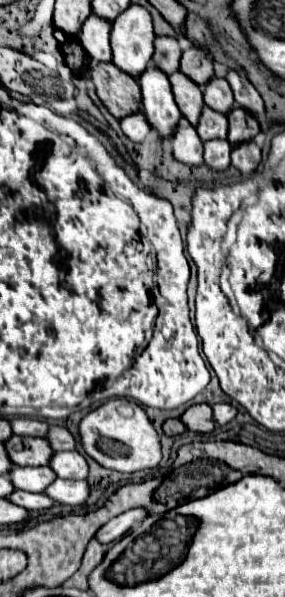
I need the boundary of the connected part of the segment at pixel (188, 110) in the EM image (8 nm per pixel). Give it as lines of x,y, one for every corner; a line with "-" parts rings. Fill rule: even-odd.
176,71
168,79
172,83
172,93
176,97
176,103
178,103
180,111
182,111
182,115
192,125
196,125
198,123
198,117
200,117
200,111
204,107
202,89
198,87
198,83
186,79
186,75
182,75
182,71

